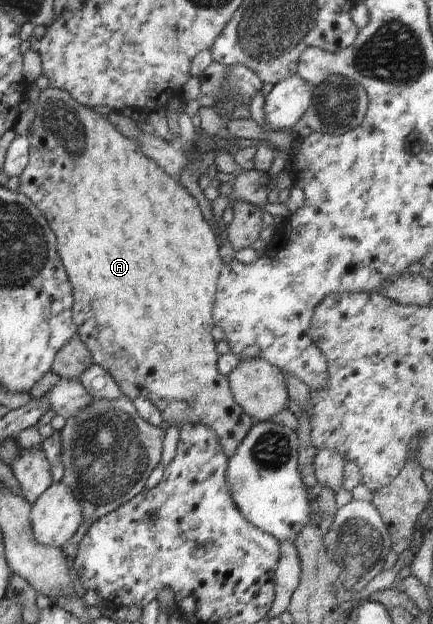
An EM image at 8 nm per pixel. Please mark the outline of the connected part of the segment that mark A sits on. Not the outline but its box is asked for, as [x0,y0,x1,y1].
[18,86,258,456]

